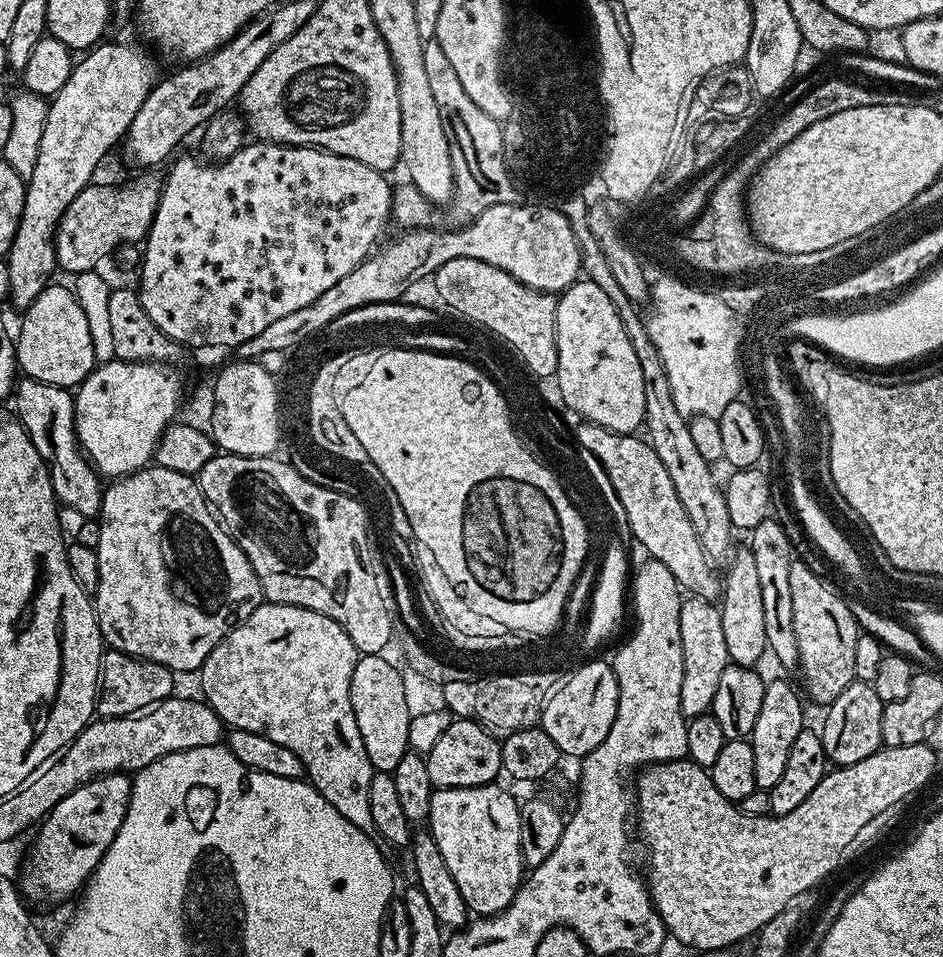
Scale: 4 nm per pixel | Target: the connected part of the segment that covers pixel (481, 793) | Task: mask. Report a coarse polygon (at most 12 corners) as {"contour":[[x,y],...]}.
{"contour":[[499,783],[437,788],[426,821],[477,917],[526,876]]}

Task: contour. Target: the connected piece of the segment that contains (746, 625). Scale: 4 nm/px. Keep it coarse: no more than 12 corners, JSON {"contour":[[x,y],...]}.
{"contour":[[751,547],[722,576],[728,659],[759,665],[768,648]]}

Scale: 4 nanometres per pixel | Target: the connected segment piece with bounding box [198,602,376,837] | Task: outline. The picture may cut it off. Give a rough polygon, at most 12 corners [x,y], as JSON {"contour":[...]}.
{"contour":[[264,602],[210,650],[203,699],[294,750],[367,836],[374,769],[358,653],[314,610]]}

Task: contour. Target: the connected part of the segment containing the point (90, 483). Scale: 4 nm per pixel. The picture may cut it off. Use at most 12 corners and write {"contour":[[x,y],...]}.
{"contour":[[24,378],[15,415],[57,501],[99,517],[102,477],[76,436],[67,388]]}

